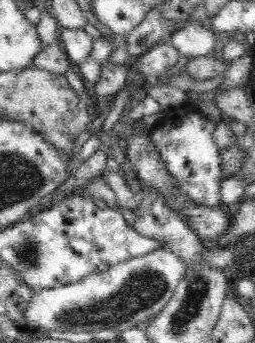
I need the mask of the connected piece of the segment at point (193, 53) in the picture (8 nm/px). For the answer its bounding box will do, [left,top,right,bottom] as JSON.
[171,20,217,58]

